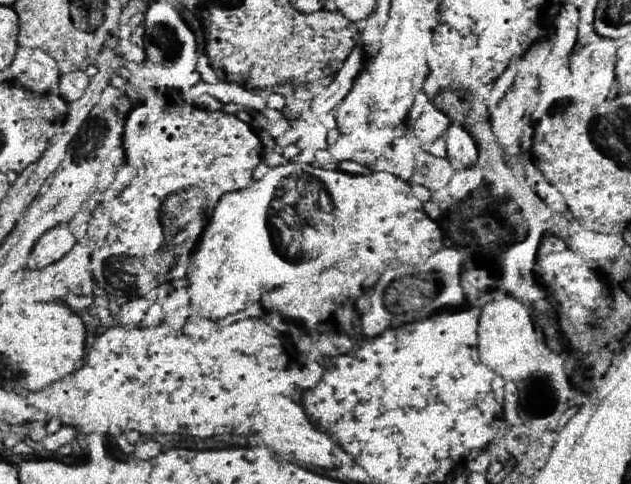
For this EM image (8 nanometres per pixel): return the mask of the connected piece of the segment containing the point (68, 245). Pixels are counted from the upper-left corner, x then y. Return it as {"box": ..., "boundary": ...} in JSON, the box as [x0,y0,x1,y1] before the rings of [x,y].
{"box":[26,223,76,269],"boundary":[[[66,223],[56,225],[38,239],[38,243],[34,245],[34,249],[26,261],[26,267],[28,269],[44,267],[44,265],[60,259],[62,255],[66,255],[74,245],[76,245],[76,237],[72,235],[70,227]]]}

